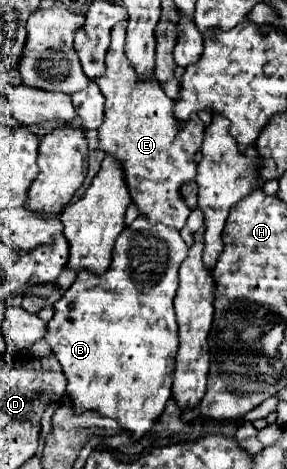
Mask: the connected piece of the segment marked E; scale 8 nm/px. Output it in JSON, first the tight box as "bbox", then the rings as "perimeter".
{"bbox":[94,21,204,229],"perimeter":[[[128,21],[114,25],[112,43],[106,53],[106,71],[94,79],[106,97],[104,123],[98,129],[100,149],[122,161],[132,201],[138,205],[140,213],[144,213],[152,223],[162,221],[164,225],[182,229],[190,209],[180,193],[180,187],[192,181],[198,173],[194,153],[202,145],[204,123],[196,113],[188,121],[176,121],[176,101],[164,93],[160,83],[154,77],[138,79],[138,73],[124,51],[126,25]]]}

